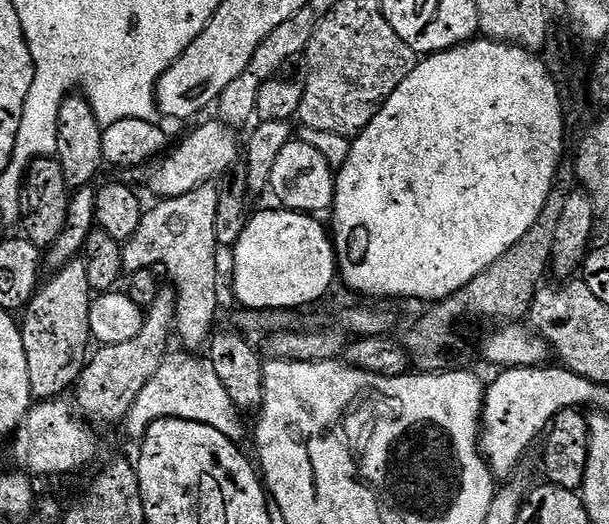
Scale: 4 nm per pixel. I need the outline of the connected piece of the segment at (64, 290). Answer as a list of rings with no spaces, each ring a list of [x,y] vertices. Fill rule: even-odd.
[[[83,258],[70,261],[51,278],[24,308],[20,323],[22,345],[26,349],[26,369],[30,369],[32,398],[36,401],[59,399],[67,387],[68,390],[75,388],[84,364],[90,358],[88,343],[93,342],[90,309],[94,292],[90,281],[86,281]]]

